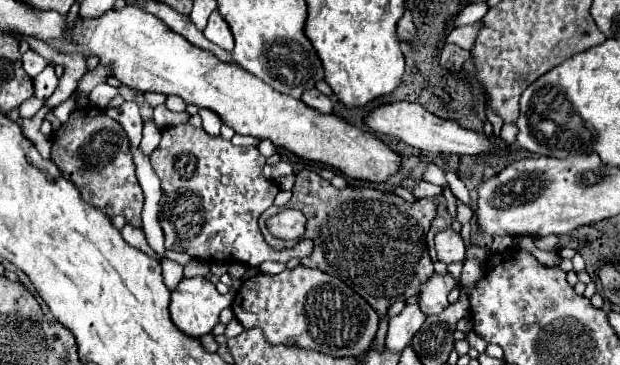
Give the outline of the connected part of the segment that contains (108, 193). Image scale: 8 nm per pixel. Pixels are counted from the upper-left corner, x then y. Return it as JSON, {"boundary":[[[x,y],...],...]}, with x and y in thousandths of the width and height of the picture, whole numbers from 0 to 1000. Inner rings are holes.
{"boundary":[[[153,293],[121,299],[85,370],[82,441],[95,458],[105,490],[127,512],[131,540],[140,556],[176,584],[176,595],[198,589],[205,611],[227,622],[224,573],[231,529],[218,485],[218,458],[211,452],[211,419],[205,419],[205,375],[198,375],[198,353],[192,353],[169,304]]]}

